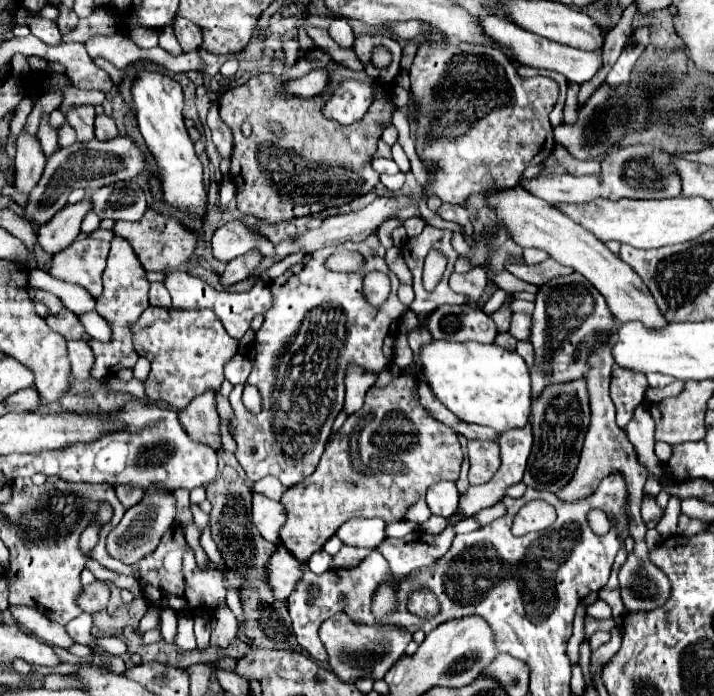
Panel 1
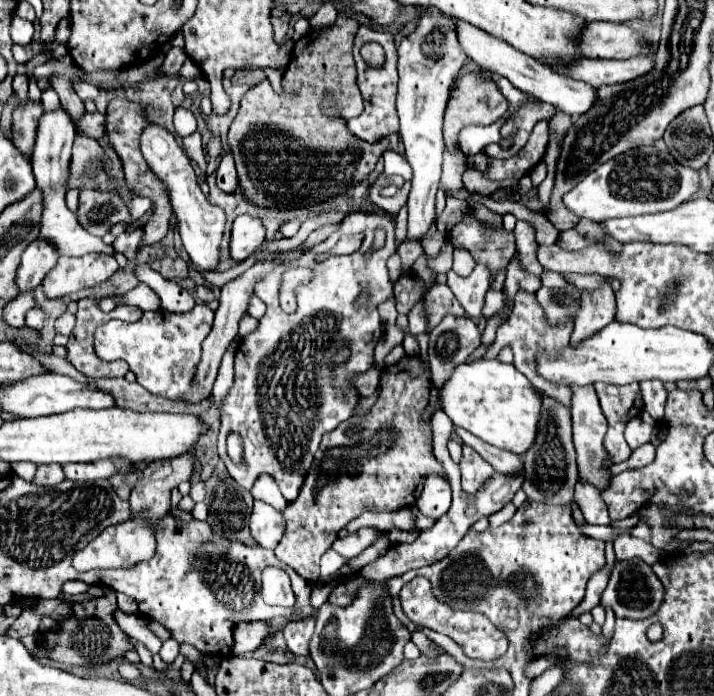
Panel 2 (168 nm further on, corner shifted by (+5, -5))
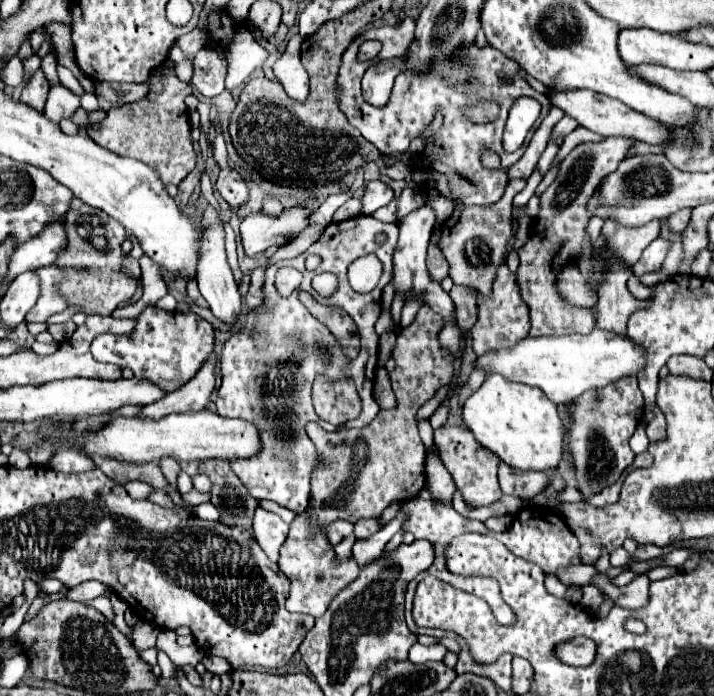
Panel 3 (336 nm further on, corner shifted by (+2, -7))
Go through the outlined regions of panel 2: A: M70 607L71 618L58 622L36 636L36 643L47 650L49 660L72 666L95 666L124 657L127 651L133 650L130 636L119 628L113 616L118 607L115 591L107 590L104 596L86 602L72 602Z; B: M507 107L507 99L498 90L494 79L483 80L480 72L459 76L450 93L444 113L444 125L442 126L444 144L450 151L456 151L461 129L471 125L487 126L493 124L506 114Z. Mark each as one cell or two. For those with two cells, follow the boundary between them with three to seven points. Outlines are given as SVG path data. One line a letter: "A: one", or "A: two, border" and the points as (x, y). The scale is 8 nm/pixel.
A: one
B: one

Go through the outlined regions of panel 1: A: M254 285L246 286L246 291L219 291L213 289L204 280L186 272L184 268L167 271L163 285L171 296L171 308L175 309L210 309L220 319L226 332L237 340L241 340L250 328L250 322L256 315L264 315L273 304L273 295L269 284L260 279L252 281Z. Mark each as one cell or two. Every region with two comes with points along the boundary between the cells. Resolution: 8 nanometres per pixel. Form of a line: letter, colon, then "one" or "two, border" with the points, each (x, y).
A: one

